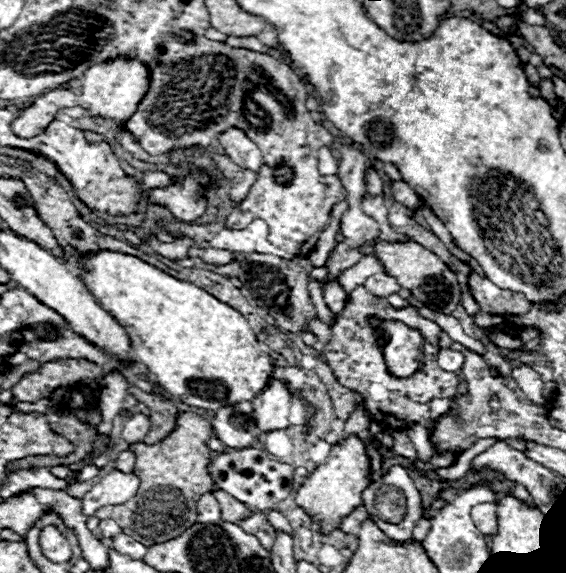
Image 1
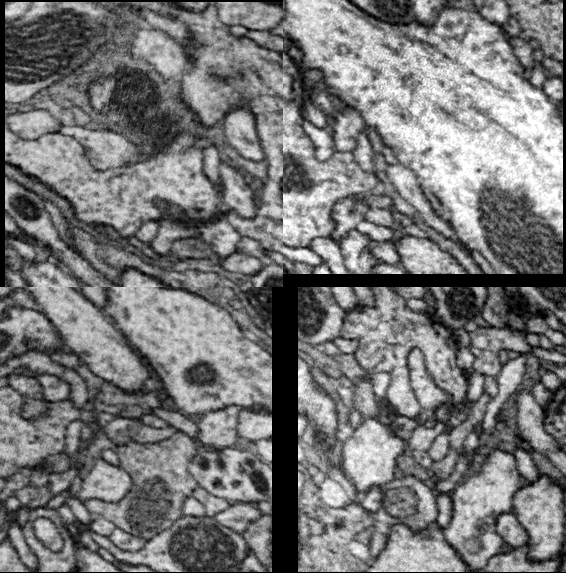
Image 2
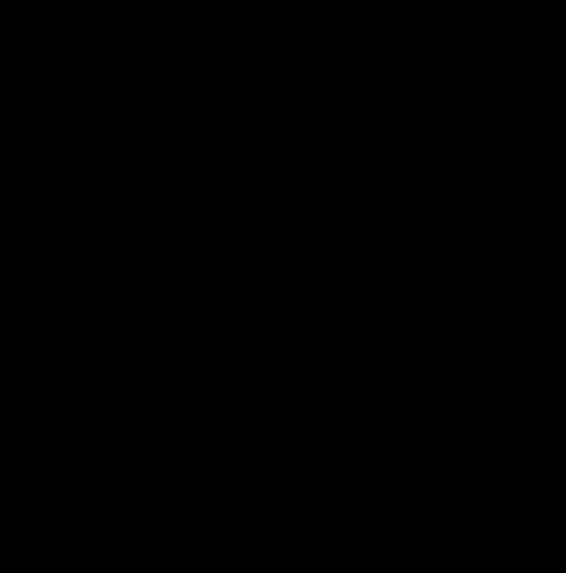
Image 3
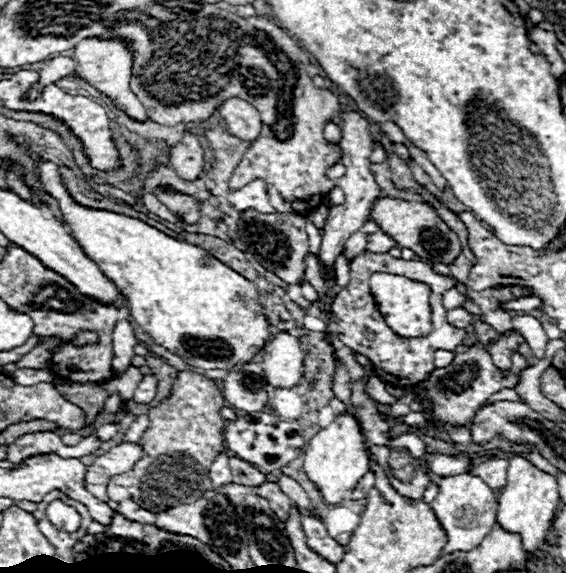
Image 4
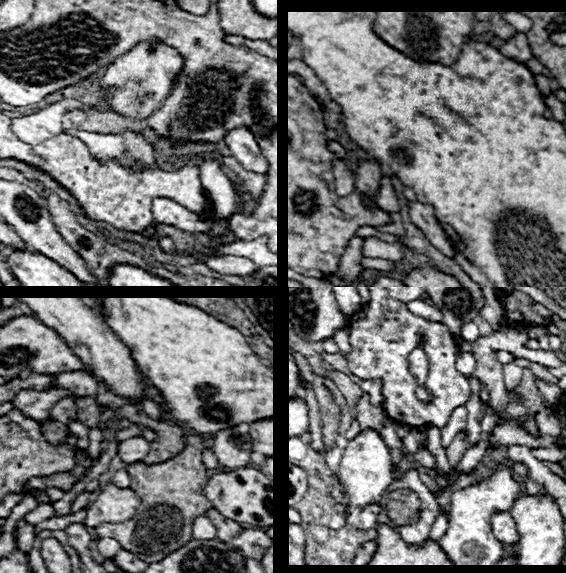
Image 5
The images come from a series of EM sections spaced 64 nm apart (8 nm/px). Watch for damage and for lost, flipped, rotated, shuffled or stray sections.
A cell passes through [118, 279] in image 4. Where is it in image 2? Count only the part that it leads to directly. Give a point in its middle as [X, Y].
[205, 361]

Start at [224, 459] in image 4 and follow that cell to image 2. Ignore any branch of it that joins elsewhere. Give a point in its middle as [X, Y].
[193, 508]

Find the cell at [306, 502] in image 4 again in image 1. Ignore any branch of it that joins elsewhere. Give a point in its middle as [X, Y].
[277, 520]

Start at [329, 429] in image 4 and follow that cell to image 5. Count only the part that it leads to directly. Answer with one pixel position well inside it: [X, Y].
[366, 471]

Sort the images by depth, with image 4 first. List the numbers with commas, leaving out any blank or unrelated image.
4, 1, 5, 2

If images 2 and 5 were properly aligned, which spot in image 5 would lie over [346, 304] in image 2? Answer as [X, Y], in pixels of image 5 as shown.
[348, 307]

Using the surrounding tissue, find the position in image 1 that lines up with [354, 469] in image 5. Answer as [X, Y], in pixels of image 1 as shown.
[339, 467]

